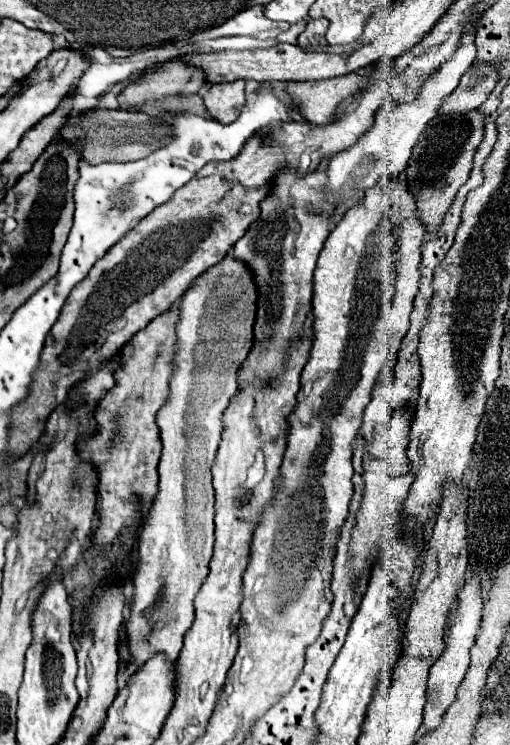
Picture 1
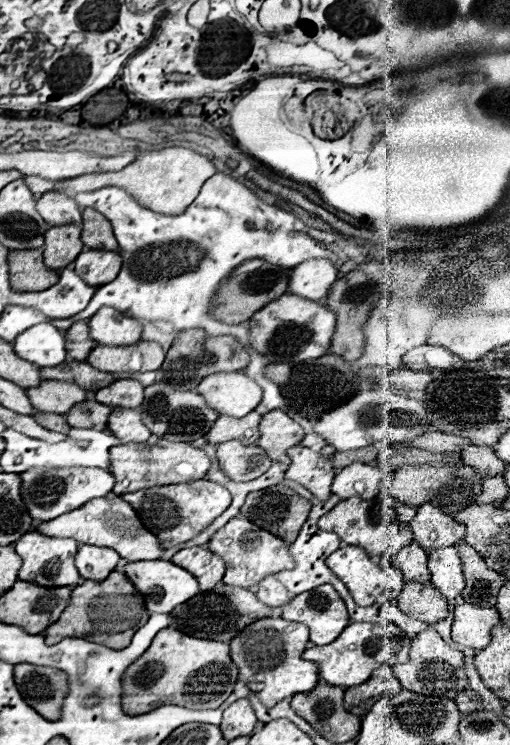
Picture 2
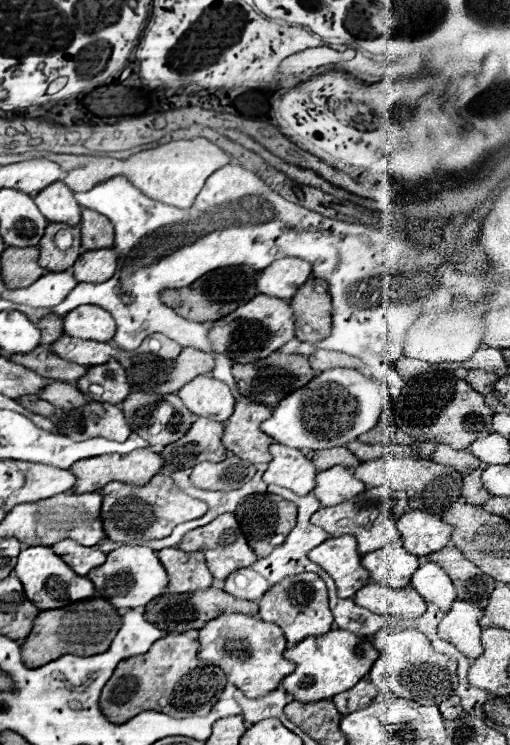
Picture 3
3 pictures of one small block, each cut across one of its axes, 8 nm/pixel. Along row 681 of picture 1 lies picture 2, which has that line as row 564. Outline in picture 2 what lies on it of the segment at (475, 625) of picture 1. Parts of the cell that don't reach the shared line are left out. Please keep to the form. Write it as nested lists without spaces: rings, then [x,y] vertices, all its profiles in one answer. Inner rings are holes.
[[[446,546],[428,552],[428,570],[432,574],[432,586],[436,586],[448,600],[460,596],[464,588],[462,560],[456,546]]]

